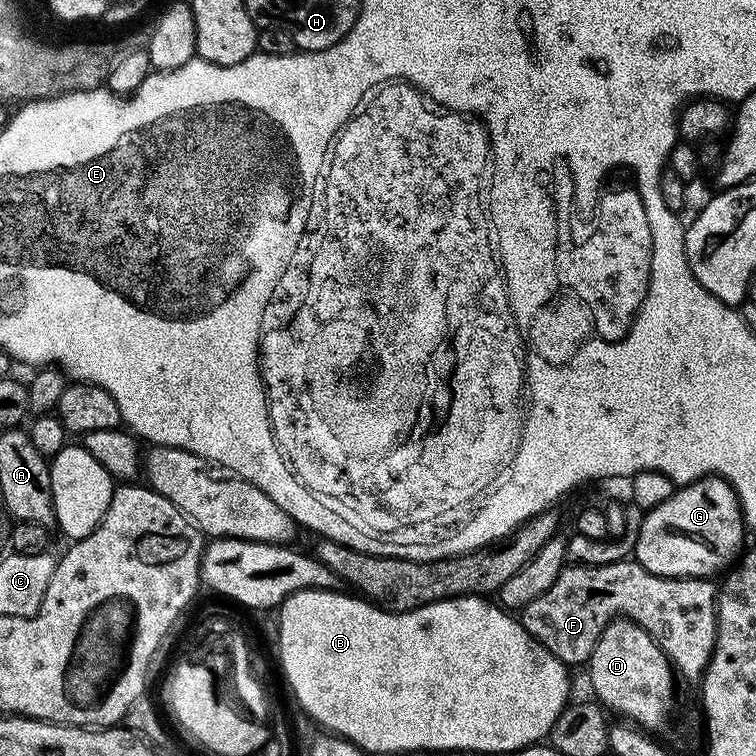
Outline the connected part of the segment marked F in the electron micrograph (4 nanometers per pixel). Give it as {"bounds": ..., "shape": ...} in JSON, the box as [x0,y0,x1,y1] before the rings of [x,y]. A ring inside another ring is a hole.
{"bounds":[518,558,717,680],"shape":[[[632,558],[593,568],[565,566],[562,574],[558,574],[558,582],[554,582],[554,586],[550,586],[550,590],[546,590],[546,594],[531,600],[519,613],[518,619],[542,647],[550,650],[550,654],[554,654],[563,664],[569,666],[583,665],[590,659],[600,633],[611,620],[620,617],[633,620],[635,624],[642,626],[656,639],[660,649],[668,655],[673,667],[679,673],[681,671],[686,677],[696,680],[703,675],[707,668],[713,646],[716,645],[717,591],[717,585],[711,579],[655,576],[652,572],[647,572]]]}

